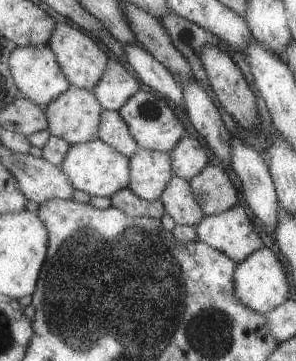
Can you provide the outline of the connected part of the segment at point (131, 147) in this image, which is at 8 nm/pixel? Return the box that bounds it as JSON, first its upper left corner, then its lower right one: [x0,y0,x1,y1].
[99,110,142,157]

